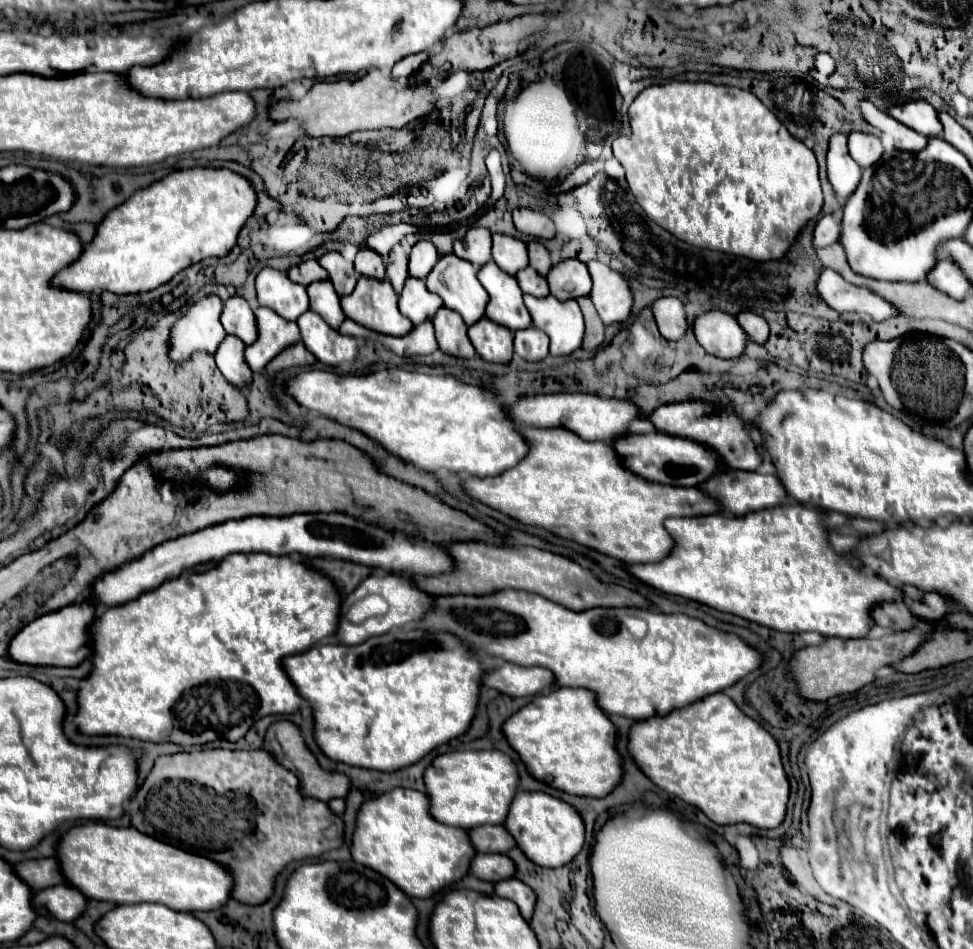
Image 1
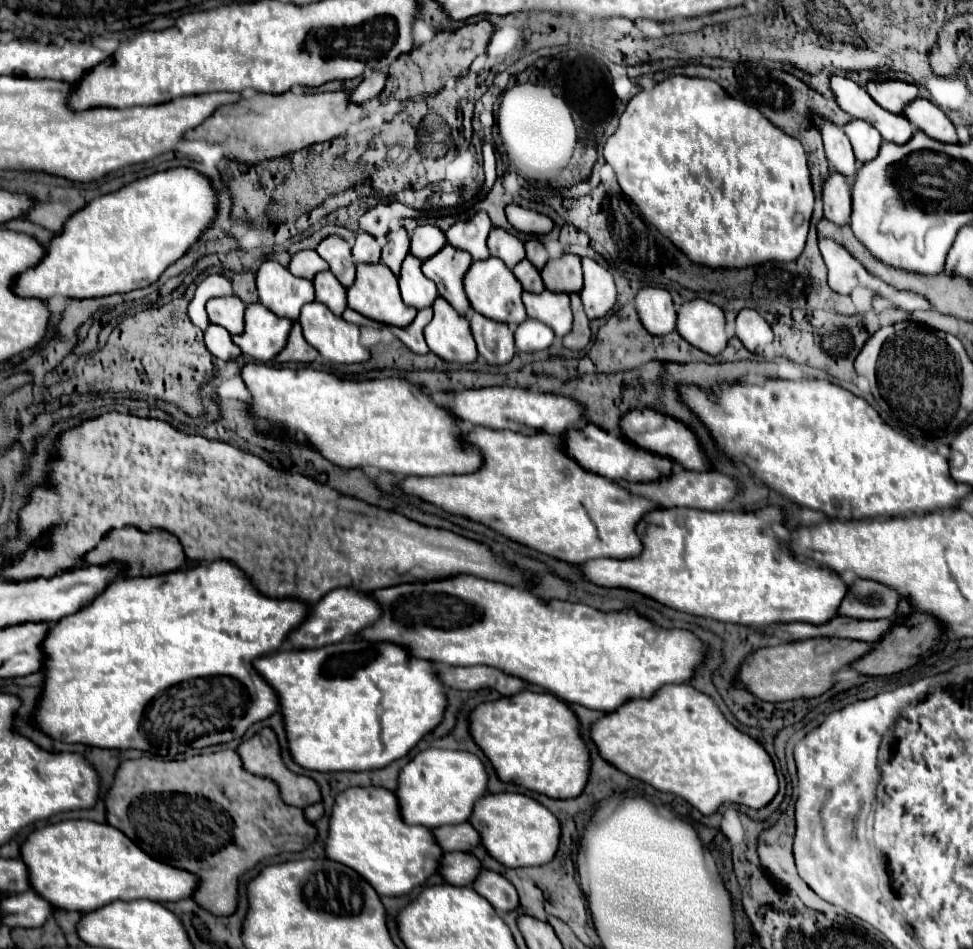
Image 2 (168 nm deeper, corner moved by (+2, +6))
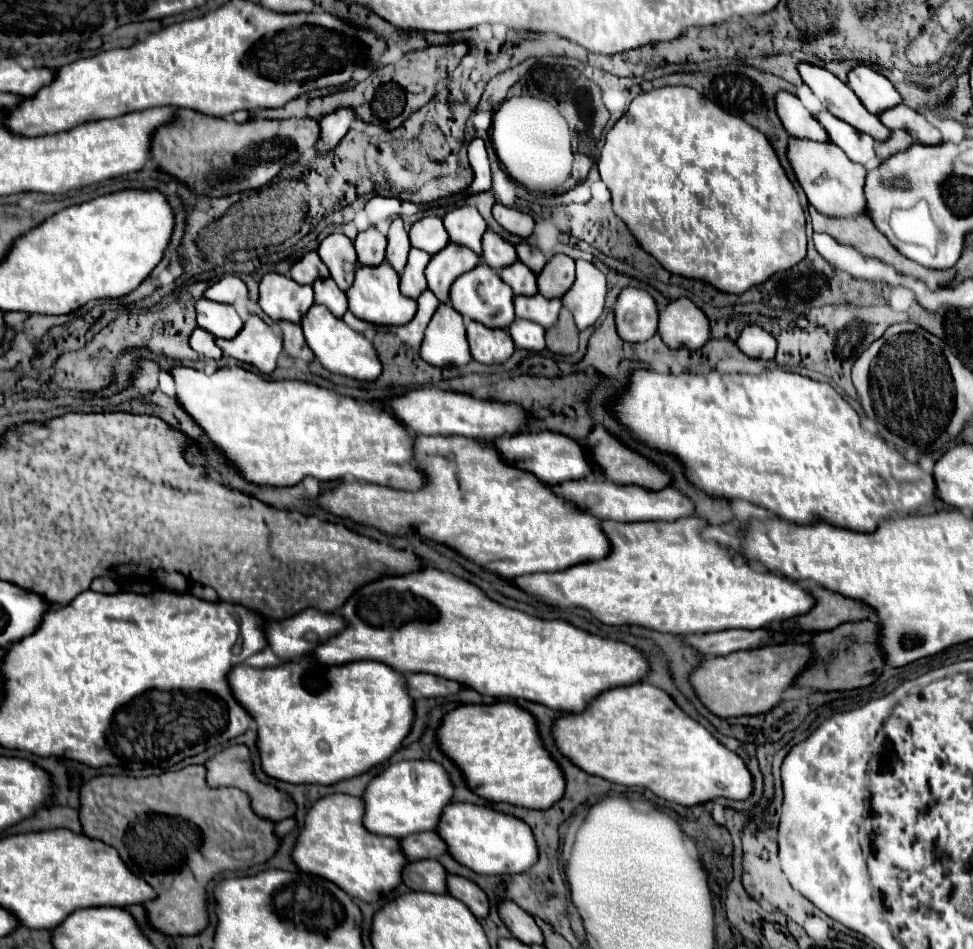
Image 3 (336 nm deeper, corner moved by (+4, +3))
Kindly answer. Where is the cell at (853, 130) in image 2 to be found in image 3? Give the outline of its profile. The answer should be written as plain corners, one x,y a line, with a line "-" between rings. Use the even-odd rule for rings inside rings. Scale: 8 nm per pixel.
818,111
814,113
814,117
820,123
824,123
824,129
828,131
830,141
838,145
848,155
848,159
864,167
872,165
872,161
876,159
876,153
874,153
874,139
870,135
856,131
852,125
844,123
842,119
836,119
828,111

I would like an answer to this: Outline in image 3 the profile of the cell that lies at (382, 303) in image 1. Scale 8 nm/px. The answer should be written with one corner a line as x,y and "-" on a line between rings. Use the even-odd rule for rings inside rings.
380,263
376,267
364,267
360,265
356,269
356,279
354,285
346,291
348,301
350,301
350,311
368,321
368,323
376,323
376,325
406,325
412,321
412,317
416,315
416,301
404,297
398,289
398,273
392,271
390,263

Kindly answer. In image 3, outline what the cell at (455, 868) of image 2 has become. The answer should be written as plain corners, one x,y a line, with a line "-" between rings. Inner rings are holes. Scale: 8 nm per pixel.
420,859
412,861
404,869
404,883
414,891
428,891
428,893
448,893
446,885
448,871
436,859

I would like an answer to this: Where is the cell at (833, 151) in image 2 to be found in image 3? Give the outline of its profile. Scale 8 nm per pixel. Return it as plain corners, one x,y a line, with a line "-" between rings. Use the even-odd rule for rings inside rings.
780,91
776,95
776,107
780,111
780,119
788,133
796,139
810,139
816,143
830,143
824,127
814,119
814,115
800,103
796,95

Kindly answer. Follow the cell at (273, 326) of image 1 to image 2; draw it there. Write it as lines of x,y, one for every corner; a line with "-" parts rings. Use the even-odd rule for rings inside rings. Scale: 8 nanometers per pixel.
256,302
246,308
244,332
232,336
232,342
242,350
242,354
266,364
286,346
290,328
292,320
278,318
260,302

